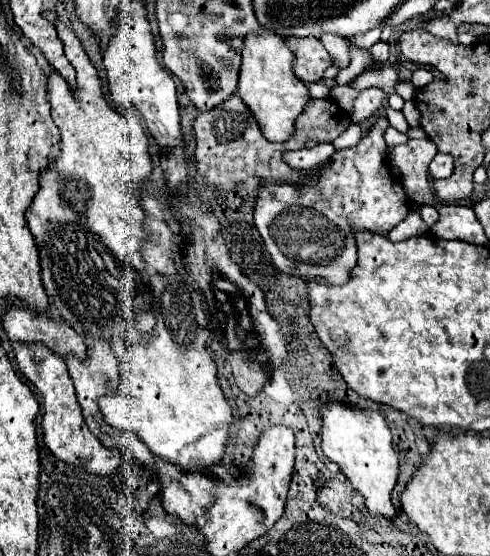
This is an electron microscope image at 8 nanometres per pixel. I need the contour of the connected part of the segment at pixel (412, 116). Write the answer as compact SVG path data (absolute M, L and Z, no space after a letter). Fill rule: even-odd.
M406 101L402 113L404 113L406 121L410 123L410 127L418 127L418 125L420 125L420 111L418 111L418 107L414 105L414 101Z

